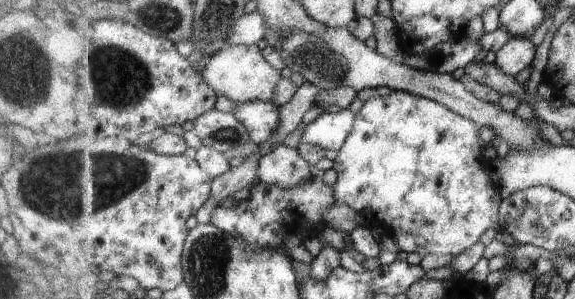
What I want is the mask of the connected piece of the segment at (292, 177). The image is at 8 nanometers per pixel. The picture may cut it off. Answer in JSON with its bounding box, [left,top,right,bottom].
[258,145,310,190]

